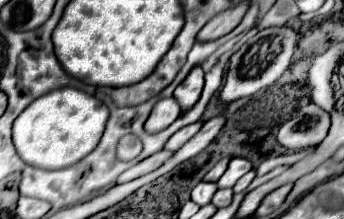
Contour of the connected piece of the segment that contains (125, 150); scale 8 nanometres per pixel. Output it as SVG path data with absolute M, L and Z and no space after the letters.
M124 136L118 142L118 158L120 160L134 160L142 152L142 142L136 136Z

